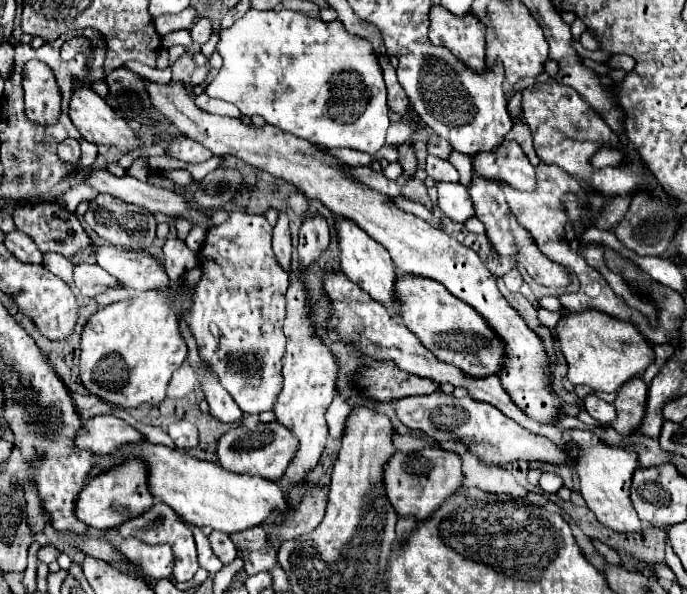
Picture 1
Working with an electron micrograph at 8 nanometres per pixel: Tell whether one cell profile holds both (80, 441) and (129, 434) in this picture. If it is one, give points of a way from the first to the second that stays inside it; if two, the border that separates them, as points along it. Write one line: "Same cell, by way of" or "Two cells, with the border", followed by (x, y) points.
Same cell, by way of (105, 435)

